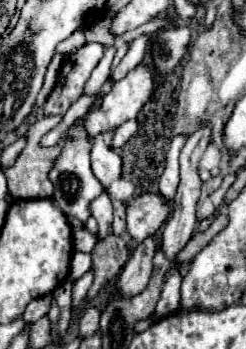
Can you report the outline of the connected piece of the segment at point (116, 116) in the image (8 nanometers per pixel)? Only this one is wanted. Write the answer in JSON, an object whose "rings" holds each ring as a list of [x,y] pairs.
{"rings":[[[150,67],[132,69],[122,81],[116,81],[96,113],[86,115],[86,131],[96,137],[106,131],[114,131],[128,119],[134,119],[144,103],[152,95],[152,73]]]}

